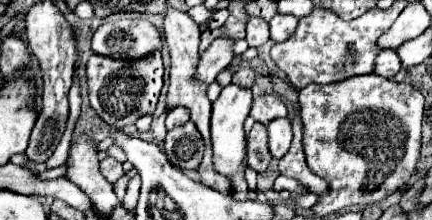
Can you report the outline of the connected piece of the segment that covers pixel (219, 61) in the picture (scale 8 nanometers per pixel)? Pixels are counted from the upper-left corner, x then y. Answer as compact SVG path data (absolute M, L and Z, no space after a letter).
M228 37L216 39L216 41L200 55L200 63L198 63L198 67L196 67L194 79L196 79L196 81L202 81L202 83L212 83L212 81L218 77L218 73L230 65L232 59L234 59L232 39L228 39Z

